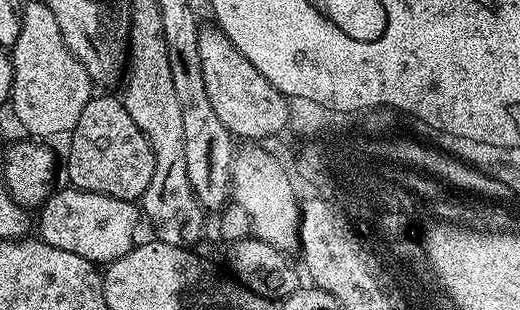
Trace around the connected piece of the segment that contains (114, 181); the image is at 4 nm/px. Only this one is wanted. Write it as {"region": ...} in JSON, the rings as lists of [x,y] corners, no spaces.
{"region":[[[94,95],[83,106],[79,122],[75,122],[69,140],[68,183],[83,191],[110,195],[111,198],[140,201],[151,186],[151,174],[155,174],[155,154],[143,130],[135,126],[124,103],[113,96]]]}

